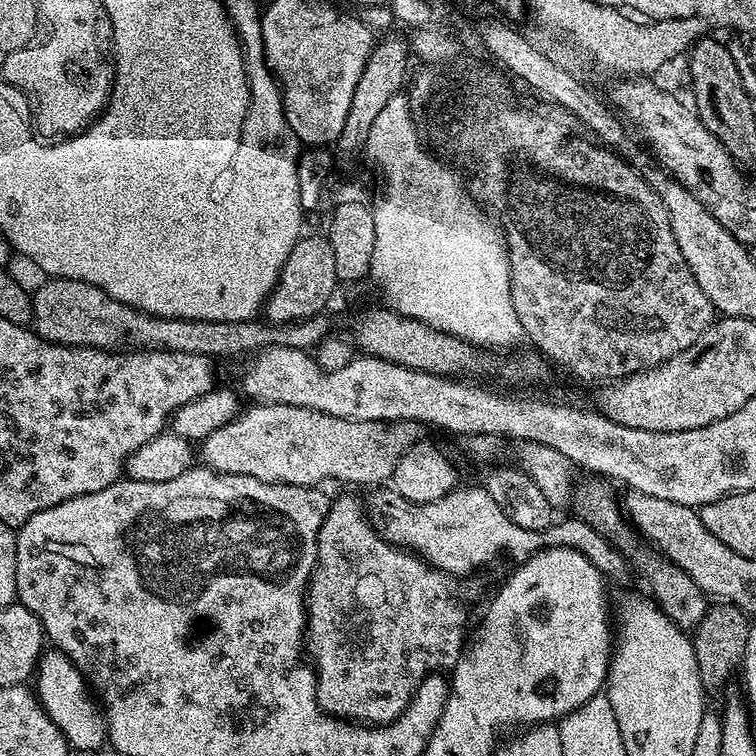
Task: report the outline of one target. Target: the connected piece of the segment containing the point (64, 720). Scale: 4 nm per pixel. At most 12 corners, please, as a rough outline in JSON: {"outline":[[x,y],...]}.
{"outline":[[63,652],[41,655],[34,691],[80,752],[105,747],[104,713]]}

